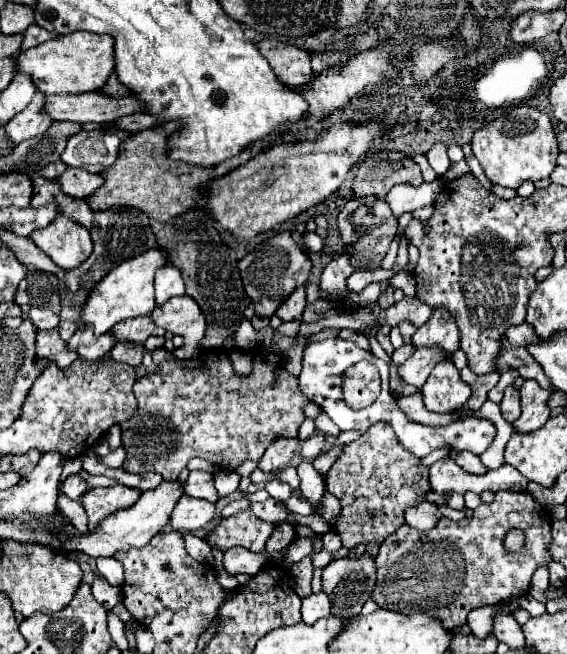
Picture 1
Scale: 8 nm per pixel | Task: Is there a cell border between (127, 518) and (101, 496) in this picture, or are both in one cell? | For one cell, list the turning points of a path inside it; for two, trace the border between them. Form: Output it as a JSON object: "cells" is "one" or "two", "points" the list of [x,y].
{"cells":"two","points":[[90,532],[95,531],[98,525],[110,515],[122,509],[133,507],[143,492]]}

